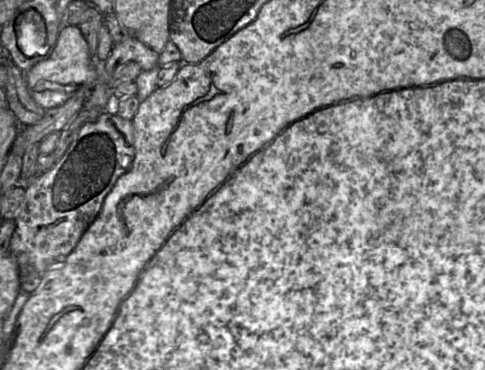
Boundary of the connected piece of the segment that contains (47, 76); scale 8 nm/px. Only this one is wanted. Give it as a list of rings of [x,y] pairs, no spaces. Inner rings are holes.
[[[78,26],[60,29],[51,55],[25,72],[28,89],[35,102],[45,110],[65,103],[82,87],[96,84],[99,74],[90,57],[87,41]]]

